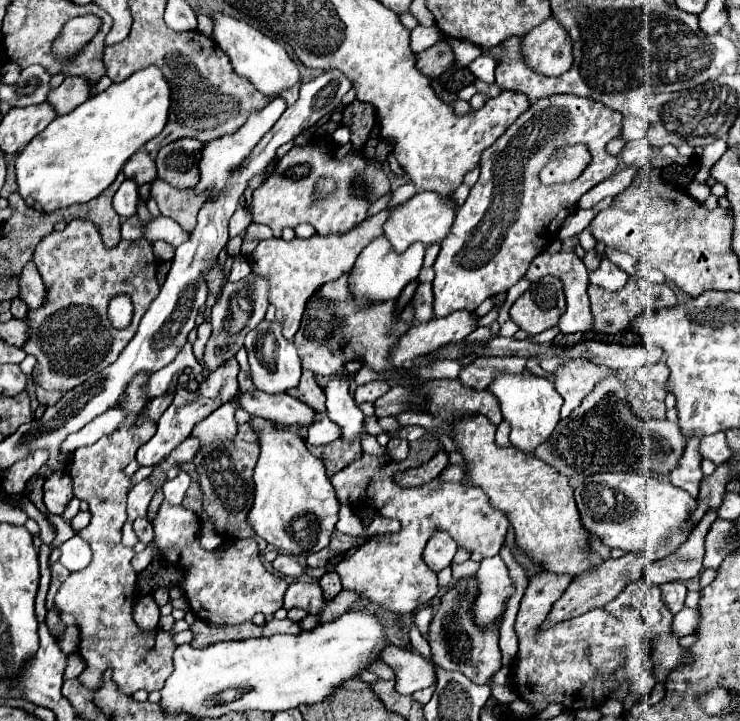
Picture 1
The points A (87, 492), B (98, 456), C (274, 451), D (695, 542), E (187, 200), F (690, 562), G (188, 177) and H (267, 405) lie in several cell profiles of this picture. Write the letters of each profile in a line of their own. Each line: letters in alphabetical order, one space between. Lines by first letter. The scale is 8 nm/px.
A B
C
D F
E
G
H

